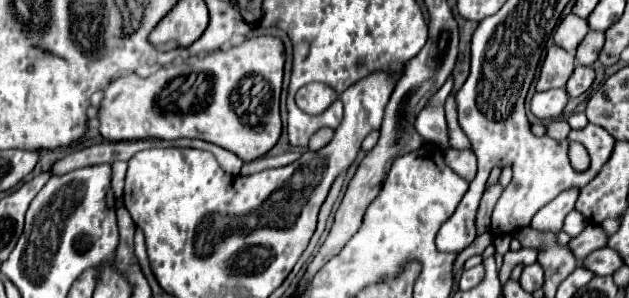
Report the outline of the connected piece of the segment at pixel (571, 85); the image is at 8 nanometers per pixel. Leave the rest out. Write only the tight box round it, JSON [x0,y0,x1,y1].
[566,66,594,96]

